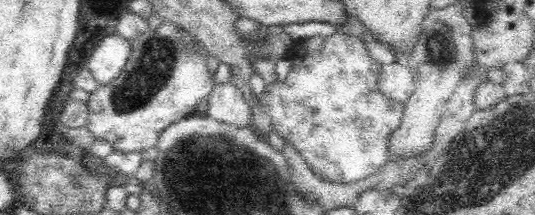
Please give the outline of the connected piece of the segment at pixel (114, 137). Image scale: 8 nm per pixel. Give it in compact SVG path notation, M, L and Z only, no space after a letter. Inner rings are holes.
M163 21L161 25L156 28L156 31L149 29L146 31L146 33L144 33L144 35L140 35L140 37L130 40L130 44L132 45L132 53L130 53L130 59L128 59L126 62L120 77L118 77L118 79L114 79L112 83L108 83L108 85L99 85L96 91L94 91L90 97L88 97L86 104L88 106L89 117L88 123L86 123L86 128L88 128L88 131L93 136L93 139L104 140L108 142L112 149L120 153L141 153L144 150L156 147L157 139L160 137L160 133L166 129L166 127L170 127L172 123L176 123L176 121L180 121L180 119L189 116L190 114L194 114L198 103L206 100L208 95L210 95L212 92L212 89L215 87L213 77L208 72L208 66L206 64L207 59L205 59L201 53L193 53L193 51L187 47L191 42L194 41L196 40L191 34L186 31L181 31L181 29L177 27L176 24L165 21Z

